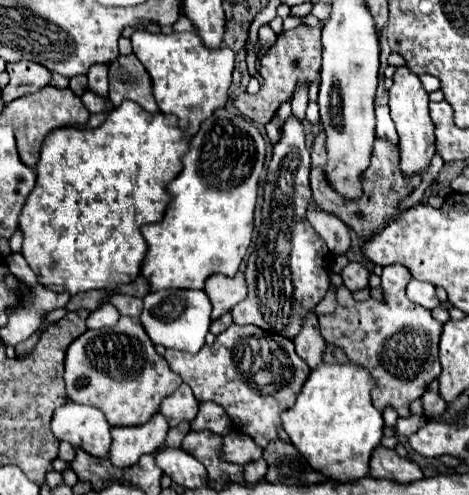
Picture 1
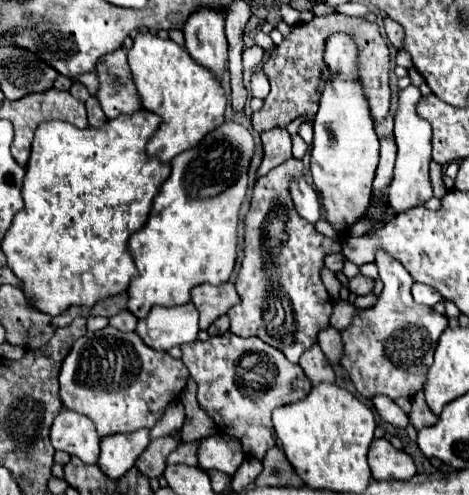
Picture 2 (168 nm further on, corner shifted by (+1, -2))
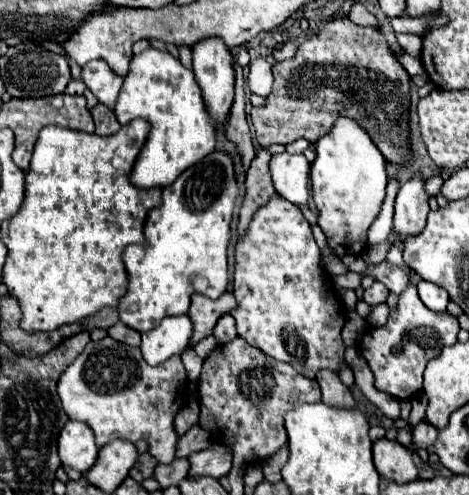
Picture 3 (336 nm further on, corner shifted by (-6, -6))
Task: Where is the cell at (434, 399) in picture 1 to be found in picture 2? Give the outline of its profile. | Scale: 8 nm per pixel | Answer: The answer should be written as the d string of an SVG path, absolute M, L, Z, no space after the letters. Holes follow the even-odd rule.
M418 392L412 398L412 412L410 412L410 422L414 424L416 430L426 428L426 426L434 426L438 422L438 416L428 408L426 400L424 400L424 392Z

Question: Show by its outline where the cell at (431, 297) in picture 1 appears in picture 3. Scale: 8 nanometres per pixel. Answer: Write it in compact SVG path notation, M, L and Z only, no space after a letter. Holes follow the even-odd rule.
M421 280L421 282L417 284L417 288L419 288L419 298L423 300L423 304L425 304L429 310L433 310L433 312L443 312L443 310L447 310L449 294L447 294L441 286L431 284L431 282L427 282L427 280Z

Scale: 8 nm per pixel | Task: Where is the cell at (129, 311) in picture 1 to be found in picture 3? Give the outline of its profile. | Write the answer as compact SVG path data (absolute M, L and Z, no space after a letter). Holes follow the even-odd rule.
M121 322L111 326L107 332L109 332L111 338L115 338L115 340L119 340L123 344L129 344L129 346L139 346L141 344L141 334L137 330L133 330L133 328L121 324Z

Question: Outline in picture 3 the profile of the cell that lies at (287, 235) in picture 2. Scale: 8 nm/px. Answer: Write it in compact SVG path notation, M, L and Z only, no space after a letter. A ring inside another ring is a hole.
M271 198L253 216L245 238L235 246L235 272L233 272L233 296L237 308L231 316L237 320L237 334L263 354L291 364L299 374L315 378L319 370L339 372L345 364L345 344L341 340L341 328L345 324L345 310L333 290L331 278L319 266L321 250L313 238L311 226L301 210L285 198Z

